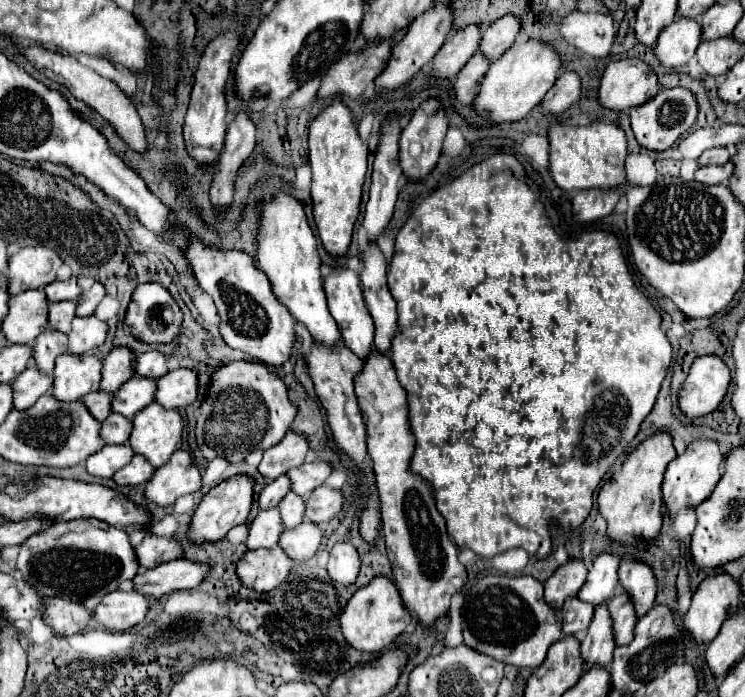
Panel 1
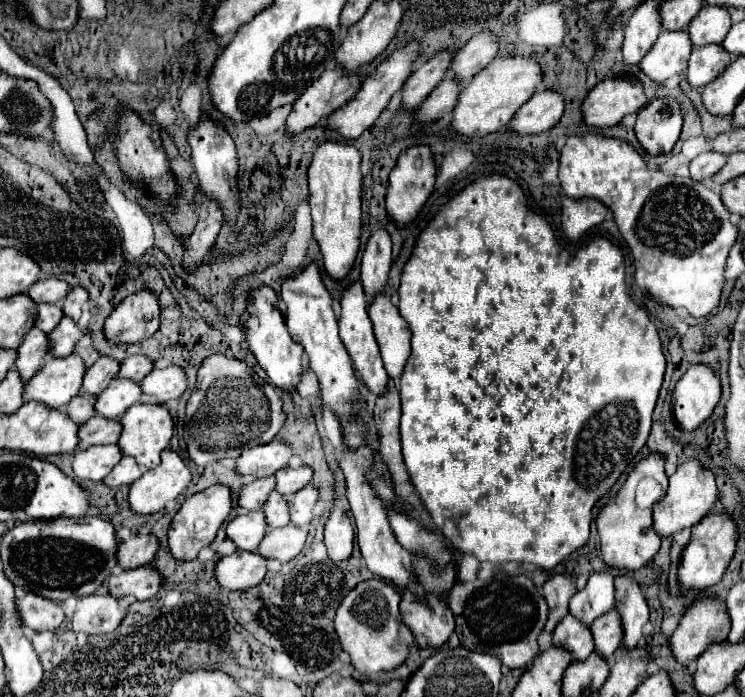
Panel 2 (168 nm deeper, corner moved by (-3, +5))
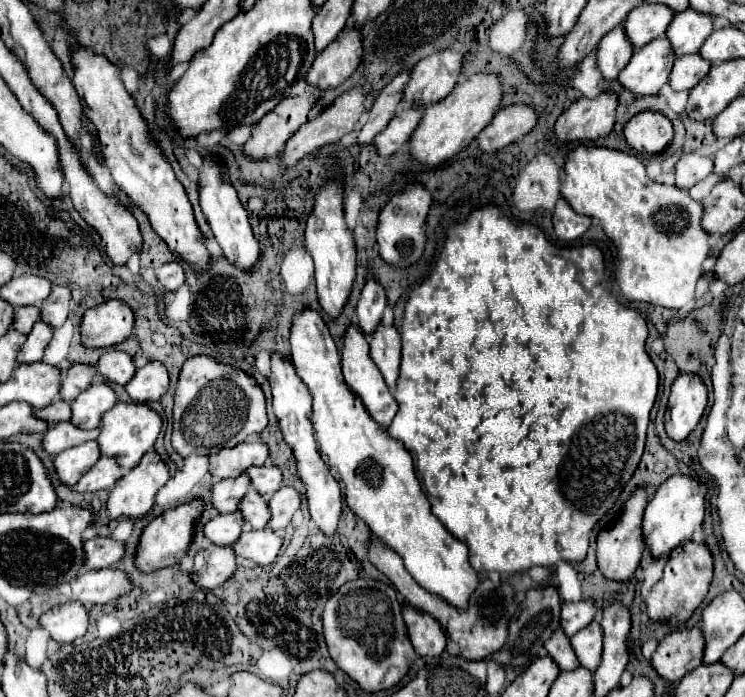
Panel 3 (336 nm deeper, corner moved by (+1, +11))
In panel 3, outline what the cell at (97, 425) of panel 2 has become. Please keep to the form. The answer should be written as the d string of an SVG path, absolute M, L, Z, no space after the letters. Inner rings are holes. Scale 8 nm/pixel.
M70 421L66 423L56 423L56 425L50 425L46 435L44 435L44 449L50 453L50 455L58 455L60 451L66 451L70 447L76 447L76 445L82 445L90 439L96 439L100 433L100 429L80 429L76 425L72 425Z

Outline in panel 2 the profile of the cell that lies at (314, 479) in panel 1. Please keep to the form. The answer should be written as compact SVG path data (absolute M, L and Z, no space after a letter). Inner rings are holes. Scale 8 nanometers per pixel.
M286 467L282 471L276 471L274 477L276 477L276 487L274 489L288 499L310 481L312 469L310 467L298 467L298 469L288 469Z

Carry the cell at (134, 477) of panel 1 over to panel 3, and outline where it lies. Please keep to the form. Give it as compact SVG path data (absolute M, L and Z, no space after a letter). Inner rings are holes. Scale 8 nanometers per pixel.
M100 457L98 463L74 485L74 491L92 493L98 489L110 489L120 477L122 473L120 465L116 465L116 457Z

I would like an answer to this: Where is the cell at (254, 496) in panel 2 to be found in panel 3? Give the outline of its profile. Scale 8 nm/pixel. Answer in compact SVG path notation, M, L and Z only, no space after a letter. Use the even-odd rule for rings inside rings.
M248 475L236 479L222 479L212 487L212 503L220 513L238 511L238 503L248 493L252 485L248 483Z

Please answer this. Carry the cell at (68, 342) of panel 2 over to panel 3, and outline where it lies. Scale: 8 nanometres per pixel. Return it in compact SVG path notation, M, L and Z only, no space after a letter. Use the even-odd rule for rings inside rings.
M38 321L32 329L32 333L28 333L28 339L22 347L22 351L18 353L18 363L32 363L32 361L42 361L44 351L50 343L54 335L52 325L44 325L44 321Z

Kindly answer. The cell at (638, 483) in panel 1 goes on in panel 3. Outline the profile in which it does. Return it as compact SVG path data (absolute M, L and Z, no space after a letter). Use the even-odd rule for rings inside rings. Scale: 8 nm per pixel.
M636 489L636 493L630 495L626 501L626 507L620 511L618 519L606 527L604 533L598 535L596 539L596 557L598 557L598 567L604 573L604 577L614 579L614 581L626 581L638 567L642 551L646 549L644 545L644 535L642 535L642 513L648 505L648 489Z

